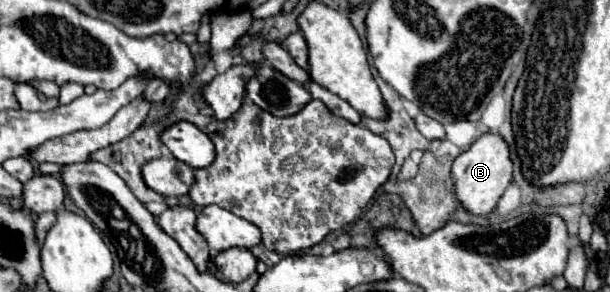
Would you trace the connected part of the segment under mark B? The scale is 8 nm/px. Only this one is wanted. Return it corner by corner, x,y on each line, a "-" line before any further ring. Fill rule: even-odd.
483,134
479,140
471,144
469,150
455,158
451,166
451,176
455,180
455,200
469,214
487,216
495,208
495,204
499,202
513,178
513,164
505,140
497,134

